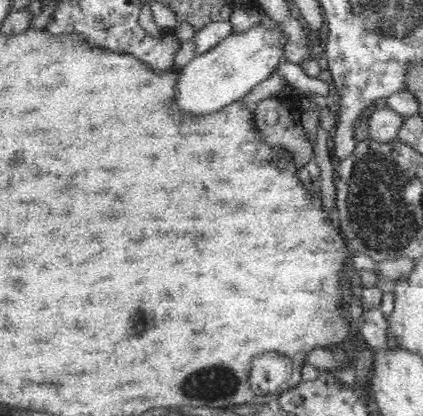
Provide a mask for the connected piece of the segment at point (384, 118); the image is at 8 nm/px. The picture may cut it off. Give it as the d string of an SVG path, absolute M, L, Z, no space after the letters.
M394 108L373 109L367 123L369 138L378 142L392 143L399 137L401 128L405 125L406 116L398 113Z

